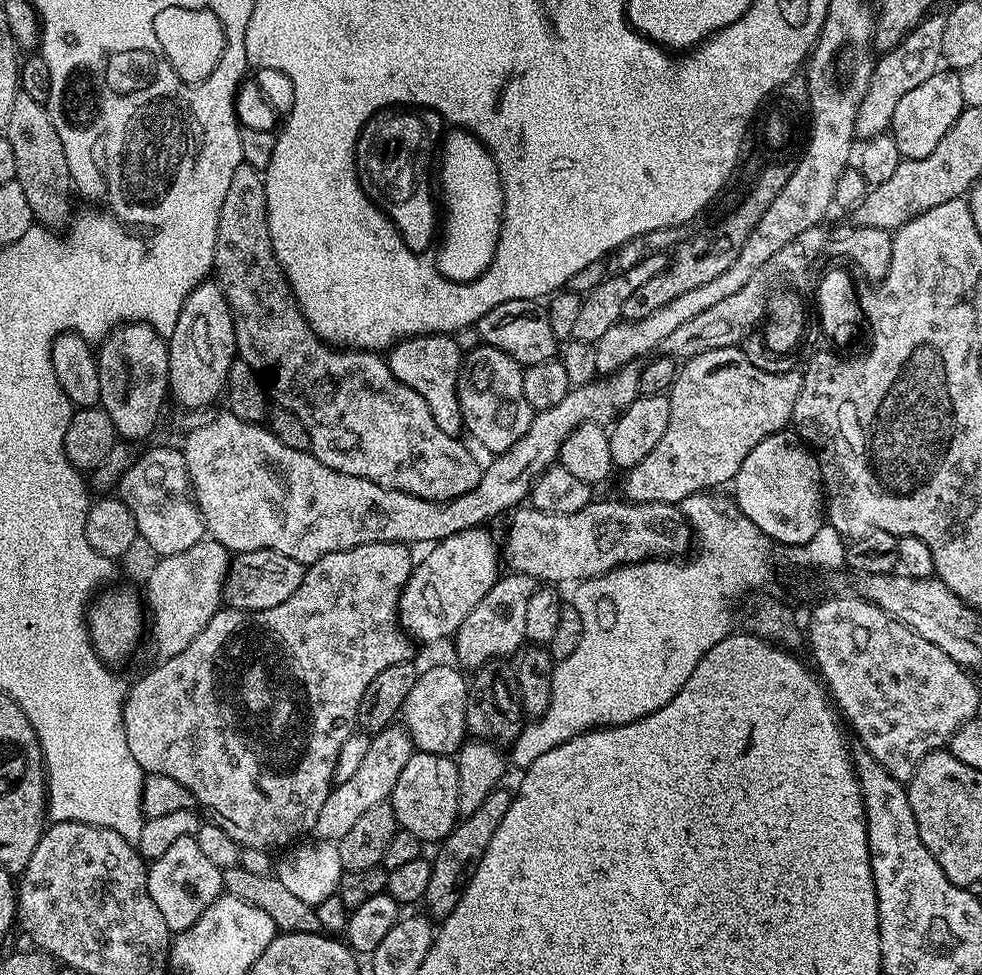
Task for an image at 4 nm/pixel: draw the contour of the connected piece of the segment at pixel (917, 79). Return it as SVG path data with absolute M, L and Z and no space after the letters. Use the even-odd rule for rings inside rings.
M911 39L903 40L897 48L891 48L889 52L883 53L875 61L870 78L870 86L862 98L862 102L856 107L856 134L860 138L871 138L887 133L892 127L894 118L894 106L898 106L899 100L914 86L926 82L938 71L938 60L928 48L919 48L912 44ZM936 60L937 64L936 64Z

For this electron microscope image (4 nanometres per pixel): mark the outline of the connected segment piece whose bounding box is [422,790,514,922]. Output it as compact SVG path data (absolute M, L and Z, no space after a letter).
M497 790L490 793L486 802L474 814L463 817L439 845L436 856L431 857L432 869L430 870L430 882L426 886L426 894L422 901L427 915L433 921L443 922L445 918L458 906L470 878L474 878L474 870L478 870L478 862L482 862L482 854L486 854L486 846L490 846L490 838L502 826L502 818L506 818L506 810L510 810L514 796L511 791Z

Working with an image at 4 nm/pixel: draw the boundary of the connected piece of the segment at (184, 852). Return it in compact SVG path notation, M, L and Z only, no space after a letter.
M195 836L178 838L162 858L148 864L148 889L150 898L154 898L154 906L162 918L166 918L166 926L174 934L185 932L224 892L224 874L221 868L214 866L202 855Z

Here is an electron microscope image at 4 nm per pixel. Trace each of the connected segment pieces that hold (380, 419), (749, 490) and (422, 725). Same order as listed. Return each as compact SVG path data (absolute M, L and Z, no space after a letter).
M242 163L238 170L234 170L234 178L230 178L230 186L226 189L226 202L222 202L222 210L218 218L218 234L216 235L216 249L212 259L215 283L219 284L222 294L232 311L232 321L234 322L234 334L236 335L236 351L239 359L244 360L257 373L263 381L265 389L270 393L271 399L281 408L288 408L292 411L302 424L309 431L309 446L312 455L316 456L330 470L338 470L342 474L350 474L358 478L366 478L383 488L405 492L418 498L426 498L433 502L443 502L453 500L472 492L478 486L482 464L479 464L474 457L468 453L468 448L461 441L450 434L442 434L434 422L434 414L430 414L430 406L410 386L398 382L390 370L387 359L383 355L375 352L365 352L363 350L337 350L329 346L316 335L314 329L308 325L308 320L300 310L300 304L292 293L292 287L288 285L288 277L284 275L282 266L272 249L272 239L268 229L268 203L266 202L266 190L264 189L264 177L261 169Z
M795 431L775 432L758 442L746 454L746 462L742 462L734 481L735 488L736 507L769 541L799 546L810 542L825 523L826 493L820 463L816 461L815 451L801 442Z
M436 664L417 675L414 690L406 694L402 709L402 724L412 739L415 751L455 757L466 742L466 710L469 681L459 667Z

